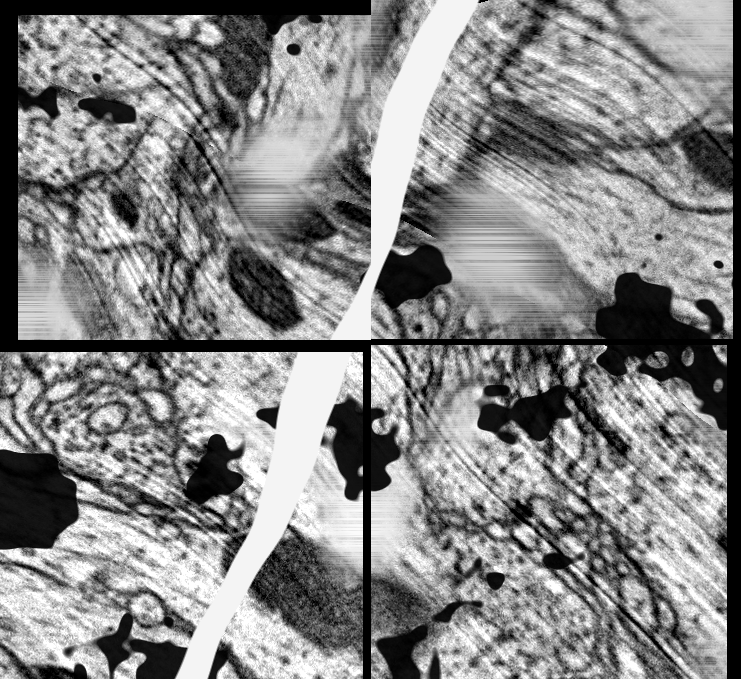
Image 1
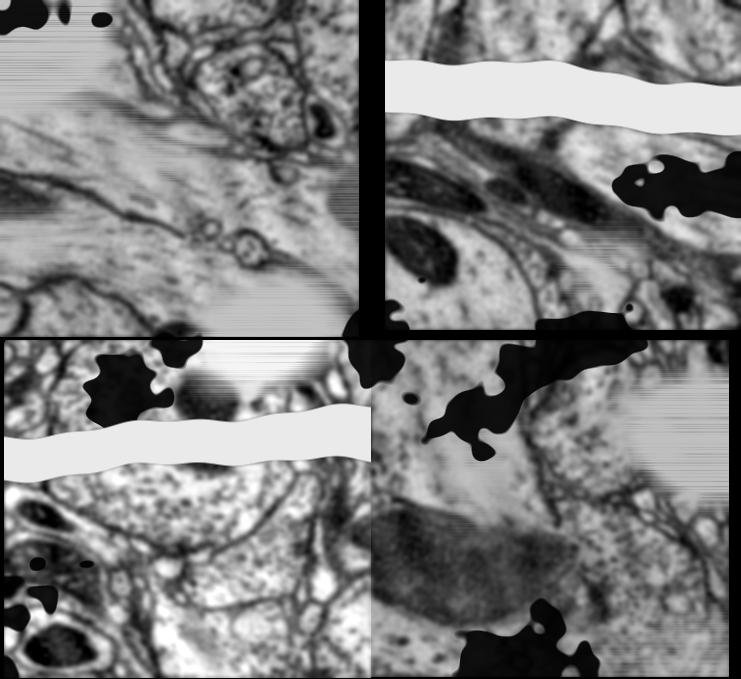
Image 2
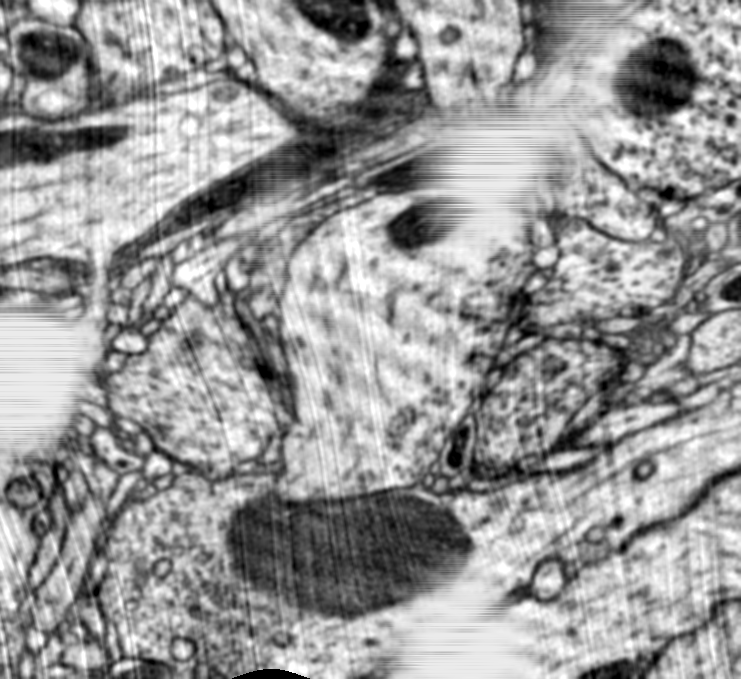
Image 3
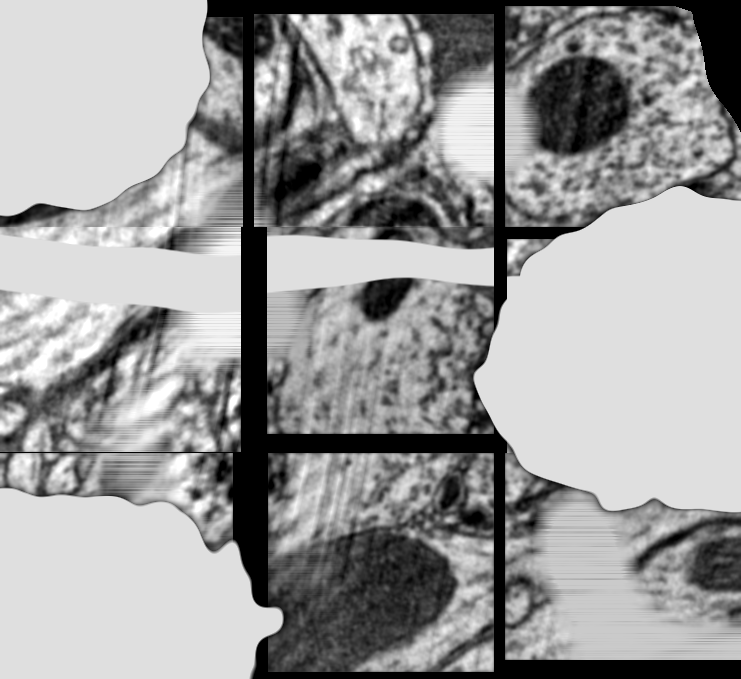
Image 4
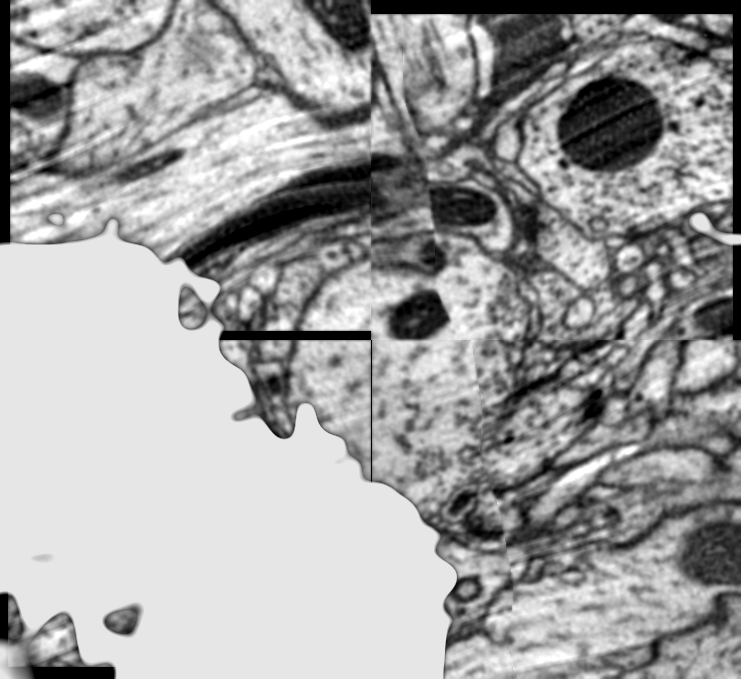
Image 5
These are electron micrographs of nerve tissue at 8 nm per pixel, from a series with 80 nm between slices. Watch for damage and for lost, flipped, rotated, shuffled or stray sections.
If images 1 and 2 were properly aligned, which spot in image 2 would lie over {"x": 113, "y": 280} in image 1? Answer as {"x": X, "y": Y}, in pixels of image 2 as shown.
{"x": 230, "y": 631}

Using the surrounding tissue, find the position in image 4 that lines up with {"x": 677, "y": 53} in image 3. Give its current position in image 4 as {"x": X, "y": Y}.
{"x": 595, "y": 78}

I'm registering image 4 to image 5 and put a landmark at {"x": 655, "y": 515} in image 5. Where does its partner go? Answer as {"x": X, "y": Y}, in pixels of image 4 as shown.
{"x": 642, "y": 533}

